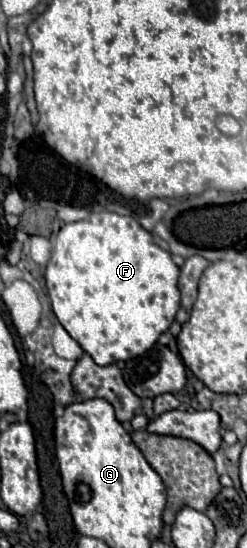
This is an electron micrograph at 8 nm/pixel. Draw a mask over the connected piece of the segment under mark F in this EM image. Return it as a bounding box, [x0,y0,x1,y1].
[46,206,180,366]

